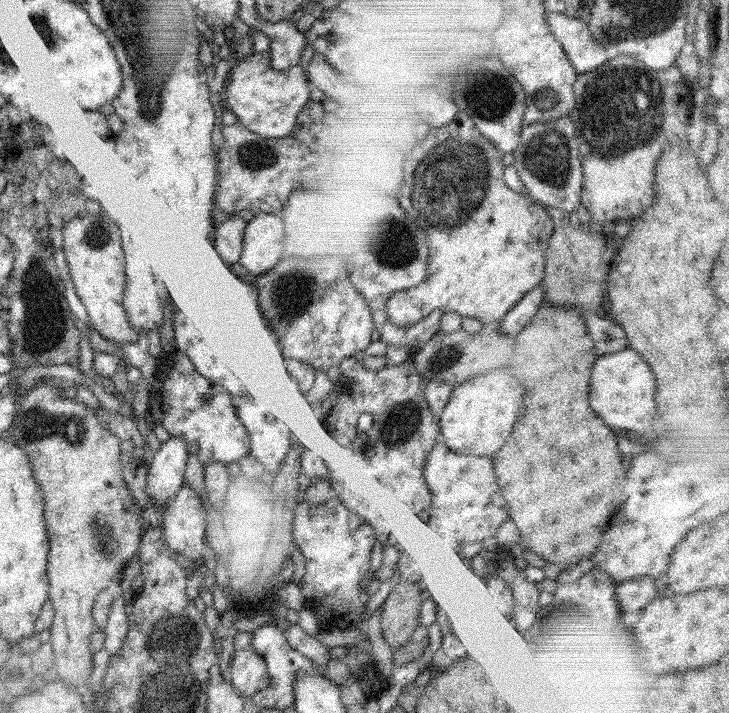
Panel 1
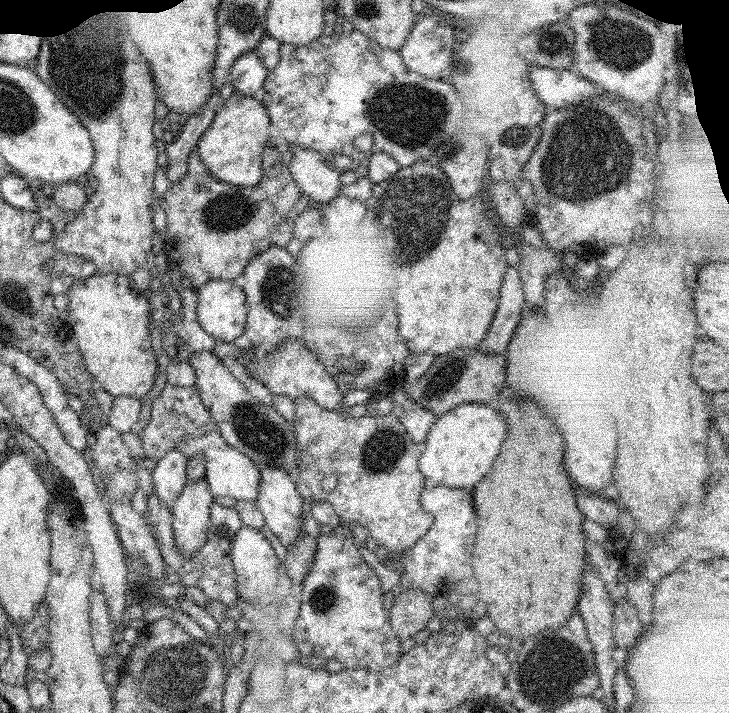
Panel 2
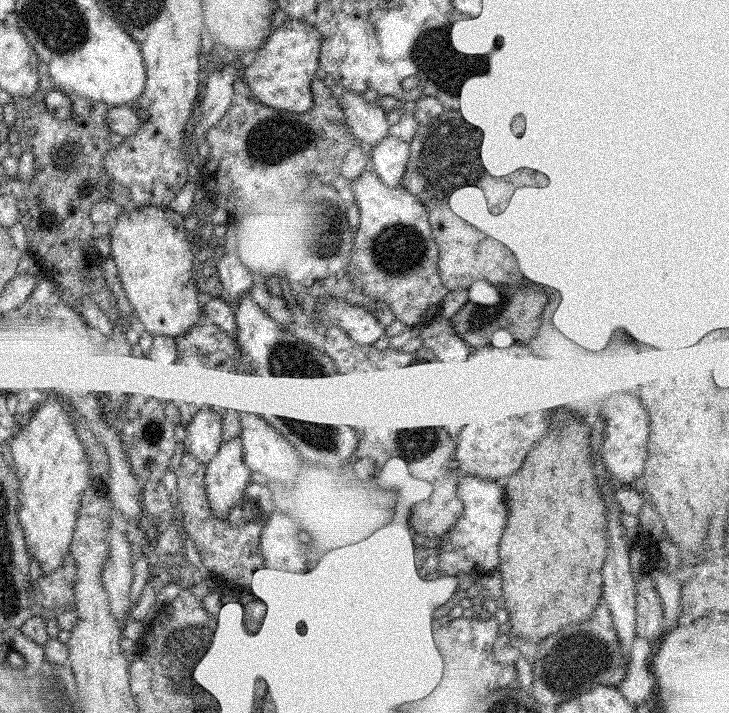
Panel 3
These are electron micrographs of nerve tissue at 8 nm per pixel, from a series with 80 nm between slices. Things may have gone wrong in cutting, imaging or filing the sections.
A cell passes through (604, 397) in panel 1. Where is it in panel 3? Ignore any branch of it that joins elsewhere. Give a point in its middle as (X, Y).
(624, 451)

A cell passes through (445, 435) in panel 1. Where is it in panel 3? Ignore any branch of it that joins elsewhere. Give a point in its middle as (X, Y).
(500, 435)

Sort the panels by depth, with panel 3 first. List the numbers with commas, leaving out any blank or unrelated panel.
3, 2, 1

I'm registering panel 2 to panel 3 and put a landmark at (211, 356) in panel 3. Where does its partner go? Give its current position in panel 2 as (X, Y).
(181, 418)

